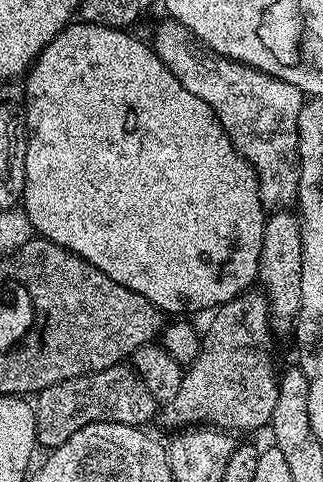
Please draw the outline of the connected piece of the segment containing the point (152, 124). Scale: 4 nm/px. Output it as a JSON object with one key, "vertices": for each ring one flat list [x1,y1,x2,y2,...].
{"vertices":[[73,21,37,54,36,61,23,79,26,95,23,110,29,144,21,203,30,225,40,238,50,239,55,245,66,247,74,255,83,257,95,265,95,269,107,273,111,281,119,281,119,285,127,285,127,289,147,297,147,301,154,303,160,311,173,317,184,316,181,315,184,311,208,312,254,286,259,269,259,253,263,249,267,209,259,197,255,169,237,152,207,101,199,101,195,93,183,89,175,73,163,65,152,46,146,40,144,43,129,34,133,33,120,27]]}

